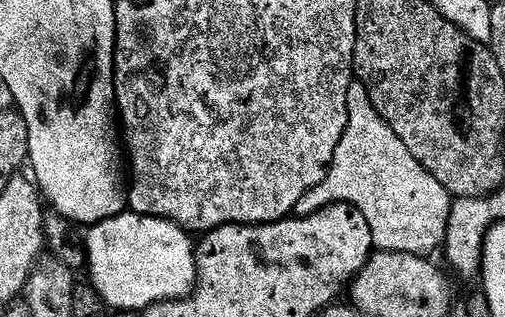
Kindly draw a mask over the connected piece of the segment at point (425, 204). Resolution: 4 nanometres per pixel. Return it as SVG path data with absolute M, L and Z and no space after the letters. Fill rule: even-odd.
M352 80L349 87L349 119L345 135L341 135L341 143L335 152L333 163L321 183L313 187L297 203L295 213L300 217L307 217L311 213L323 209L326 205L335 205L339 201L346 201L349 205L355 205L365 215L369 223L369 231L373 231L373 243L375 249L385 253L408 253L409 255L431 255L431 252L442 250L443 240L447 234L449 223L449 211L453 200L447 188L426 169L422 163L401 143L401 139L385 123L385 119L373 107L371 96L367 94L362 81Z

